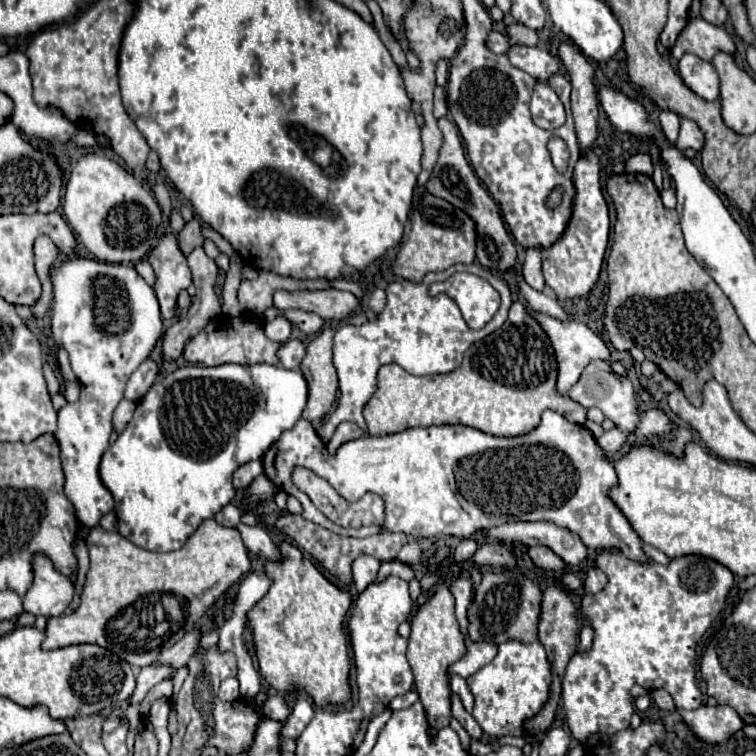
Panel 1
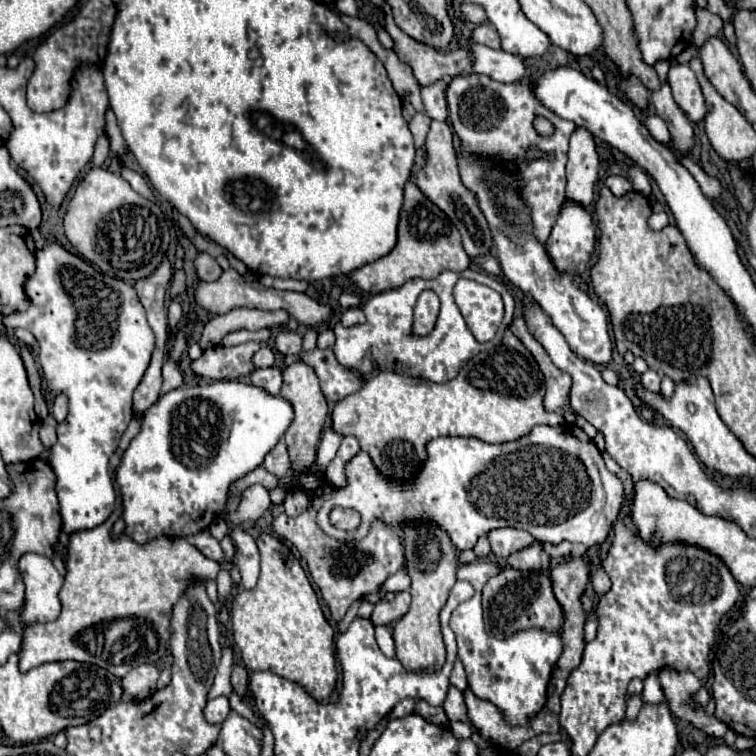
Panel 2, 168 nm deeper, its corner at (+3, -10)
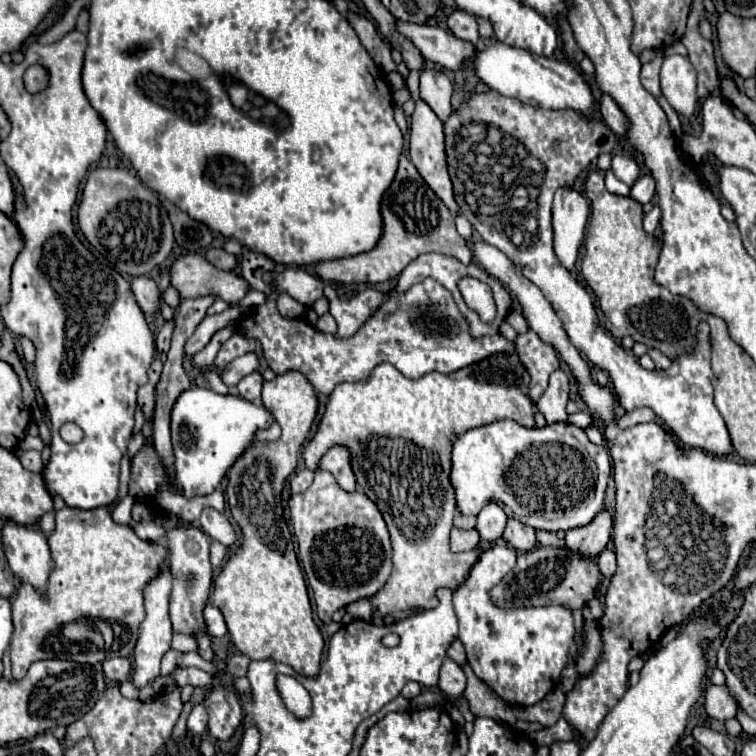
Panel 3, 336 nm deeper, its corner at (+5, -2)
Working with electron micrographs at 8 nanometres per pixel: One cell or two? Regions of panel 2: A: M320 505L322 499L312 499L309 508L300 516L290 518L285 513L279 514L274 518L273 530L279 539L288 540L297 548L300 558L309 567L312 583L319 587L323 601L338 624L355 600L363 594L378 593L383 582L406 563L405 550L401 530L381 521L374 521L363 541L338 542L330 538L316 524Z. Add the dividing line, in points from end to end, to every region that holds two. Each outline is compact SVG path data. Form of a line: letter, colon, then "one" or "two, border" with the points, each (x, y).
A: one

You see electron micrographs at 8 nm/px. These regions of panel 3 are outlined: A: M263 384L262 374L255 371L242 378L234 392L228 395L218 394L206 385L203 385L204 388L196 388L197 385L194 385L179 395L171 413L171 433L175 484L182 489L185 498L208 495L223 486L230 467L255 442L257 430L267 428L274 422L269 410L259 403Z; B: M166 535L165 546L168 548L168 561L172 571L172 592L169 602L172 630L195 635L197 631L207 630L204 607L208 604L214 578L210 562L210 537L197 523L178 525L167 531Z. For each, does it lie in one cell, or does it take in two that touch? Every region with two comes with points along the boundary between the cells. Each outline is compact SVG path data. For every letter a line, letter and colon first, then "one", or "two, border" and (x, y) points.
A: two, border (234, 391), (245, 400), (258, 403)
B: one

